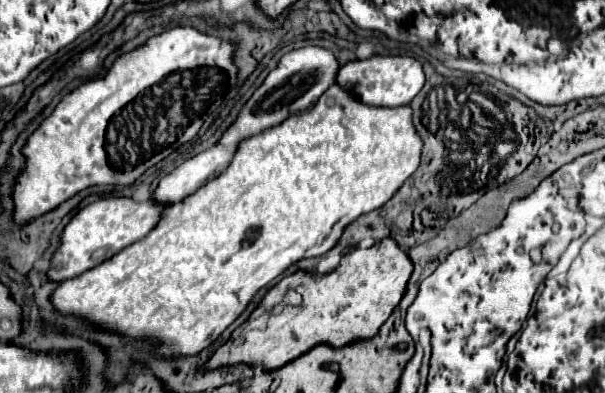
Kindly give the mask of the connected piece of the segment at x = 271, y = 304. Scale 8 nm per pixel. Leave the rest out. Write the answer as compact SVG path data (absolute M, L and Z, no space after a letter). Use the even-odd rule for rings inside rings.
M392 238L370 246L366 252L344 254L338 268L326 276L298 272L282 280L276 288L282 292L286 284L290 284L290 288L298 290L302 296L302 304L284 306L280 302L280 292L268 292L266 302L262 304L266 310L266 330L244 330L244 326L240 326L232 338L214 352L206 366L218 368L246 362L250 366L260 364L270 370L284 366L322 342L330 346L344 346L346 342L354 342L354 338L372 338L400 302L410 274L412 262ZM280 316L284 316L284 320L280 320Z

